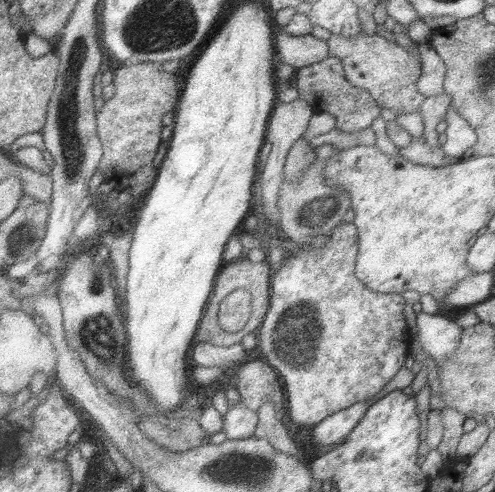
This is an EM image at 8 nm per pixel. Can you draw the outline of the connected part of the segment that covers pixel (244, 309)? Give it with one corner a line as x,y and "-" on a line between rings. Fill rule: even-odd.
234,290
220,302
218,310
218,326
226,334
236,334
252,320
252,306
250,306
250,294
248,290

